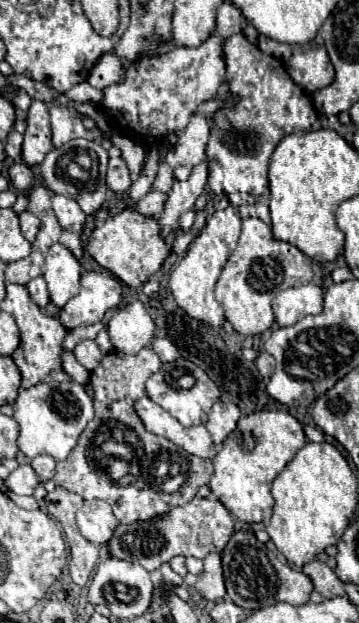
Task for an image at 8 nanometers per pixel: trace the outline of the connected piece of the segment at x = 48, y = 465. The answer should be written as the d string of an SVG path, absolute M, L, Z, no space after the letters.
M36 456L32 462L32 468L36 470L36 474L40 476L42 482L50 480L54 476L54 468L56 468L56 460L48 458L48 456Z

